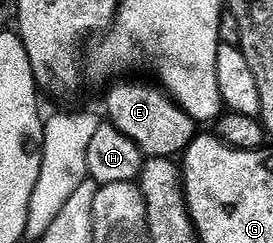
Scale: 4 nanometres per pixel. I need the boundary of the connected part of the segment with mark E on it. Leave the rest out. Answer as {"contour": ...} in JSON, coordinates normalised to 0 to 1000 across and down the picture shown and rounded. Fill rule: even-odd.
{"contour":[[[454,317],[396,374],[381,407],[381,440],[396,453],[392,502],[462,547],[491,597],[535,646],[560,638],[608,638],[645,646],[696,597],[696,580],[725,551],[725,510],[714,490],[674,461],[630,407],[630,395],[597,358],[568,337],[524,342],[513,325]]]}

